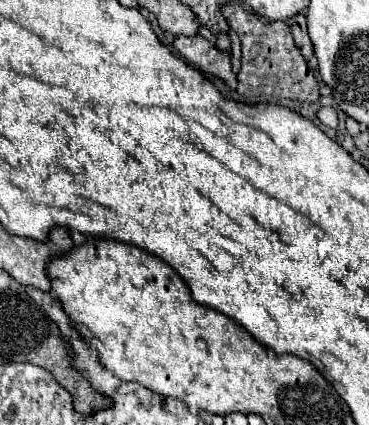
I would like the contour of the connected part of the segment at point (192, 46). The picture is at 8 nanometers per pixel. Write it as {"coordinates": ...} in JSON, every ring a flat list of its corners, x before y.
{"coordinates":[[196,34,196,36,176,36,174,48,184,60,194,64,198,70,224,80,228,84,228,88,236,90,236,74,232,72,228,52,220,52,216,46,212,46,200,34]]}

